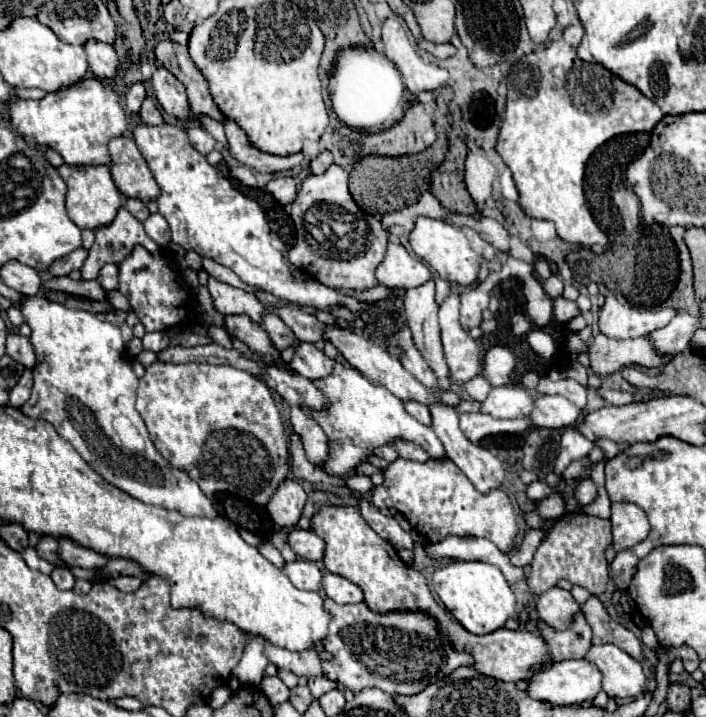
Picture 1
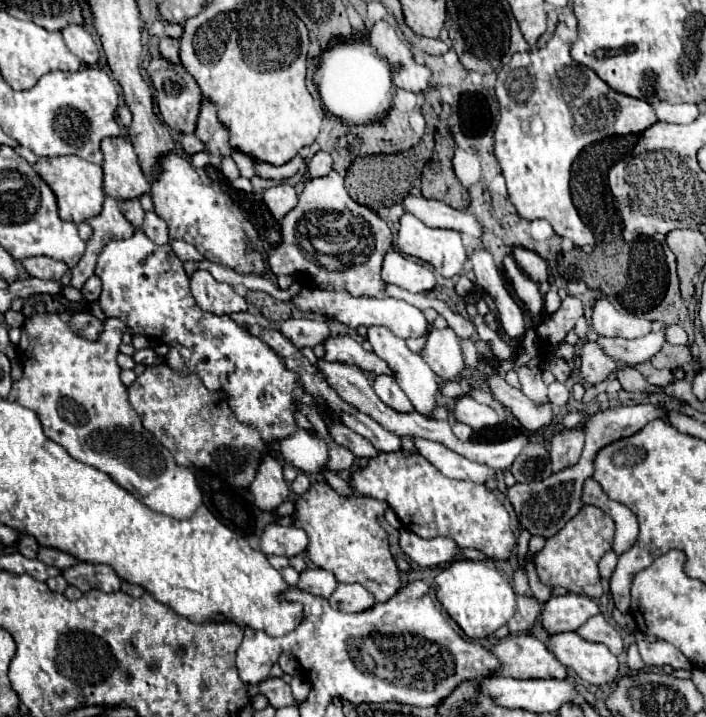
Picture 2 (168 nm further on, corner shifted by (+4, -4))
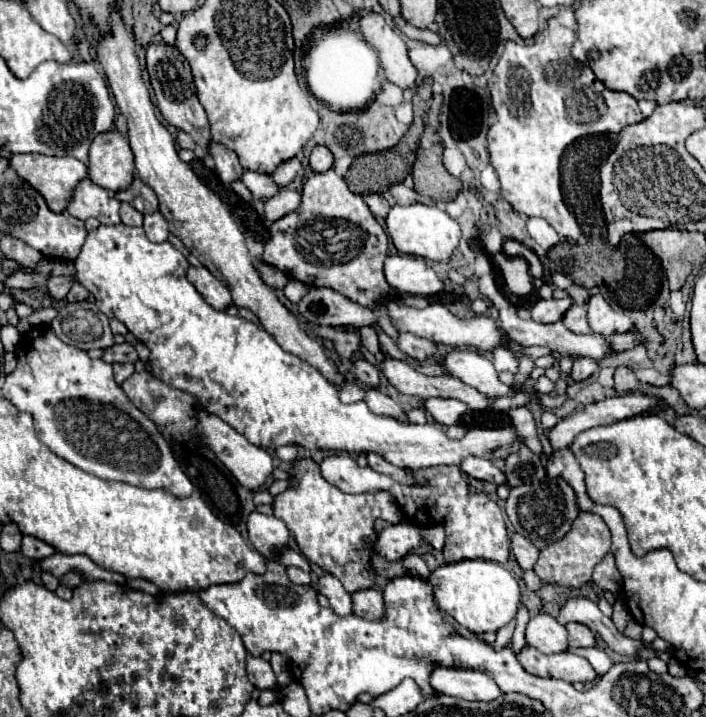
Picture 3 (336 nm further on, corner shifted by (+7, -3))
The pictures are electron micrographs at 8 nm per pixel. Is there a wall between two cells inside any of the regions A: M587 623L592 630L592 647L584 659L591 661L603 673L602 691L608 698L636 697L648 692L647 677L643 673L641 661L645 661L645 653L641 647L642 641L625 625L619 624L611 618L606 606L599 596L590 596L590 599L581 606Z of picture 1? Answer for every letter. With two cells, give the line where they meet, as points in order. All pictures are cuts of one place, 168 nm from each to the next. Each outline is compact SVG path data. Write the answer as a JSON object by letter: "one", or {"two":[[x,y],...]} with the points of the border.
{"A":{"two":[[592,645],[610,642],[616,644],[640,661]]}}

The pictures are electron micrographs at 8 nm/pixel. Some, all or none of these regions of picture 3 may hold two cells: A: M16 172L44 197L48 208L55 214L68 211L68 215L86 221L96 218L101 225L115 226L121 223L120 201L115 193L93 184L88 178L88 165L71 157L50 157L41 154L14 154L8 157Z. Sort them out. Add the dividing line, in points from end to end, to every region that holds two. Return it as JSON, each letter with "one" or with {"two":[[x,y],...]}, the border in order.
{"A":{"two":[[87,178],[72,192],[72,196],[67,203],[67,210]]}}

